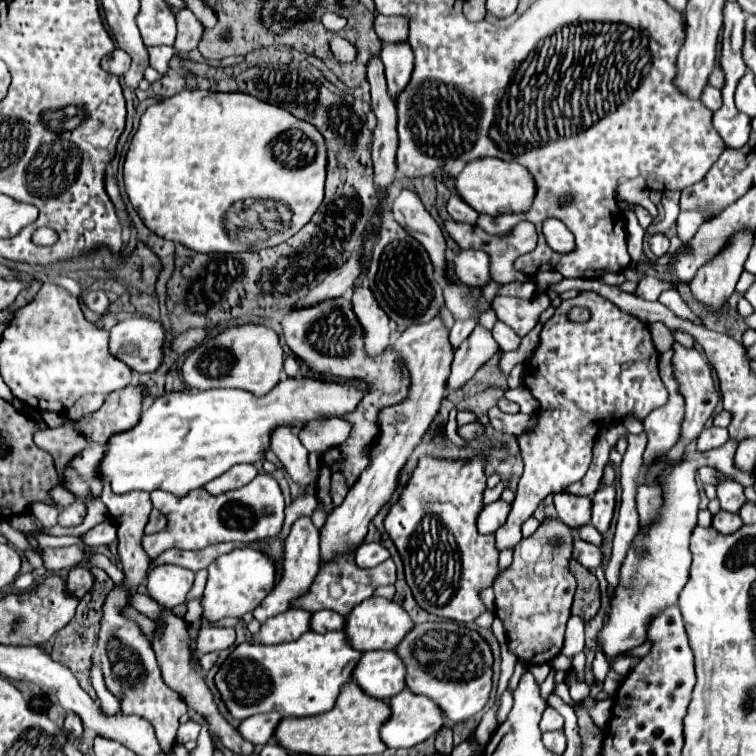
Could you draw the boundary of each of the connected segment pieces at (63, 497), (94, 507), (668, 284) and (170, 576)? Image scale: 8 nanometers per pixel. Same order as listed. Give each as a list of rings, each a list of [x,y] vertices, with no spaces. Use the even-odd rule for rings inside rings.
[[[61,484],[51,490],[51,498],[53,498],[53,502],[57,504],[57,508],[65,508],[65,506],[69,506],[69,504],[73,504],[73,502],[77,500],[77,498],[75,498],[69,490],[65,490]]]
[[[93,500],[87,504],[87,516],[85,516],[83,524],[75,526],[75,528],[67,528],[67,536],[81,536],[105,520],[109,520],[109,512],[105,510],[105,504],[101,504],[101,500]]]
[[[645,276],[641,278],[635,294],[645,300],[657,300],[663,290],[671,290],[671,288],[677,288],[673,280],[659,280],[657,276]]]
[[[159,564],[149,568],[147,574],[147,592],[163,608],[175,608],[185,602],[187,592],[191,590],[195,574],[187,568],[175,564]]]

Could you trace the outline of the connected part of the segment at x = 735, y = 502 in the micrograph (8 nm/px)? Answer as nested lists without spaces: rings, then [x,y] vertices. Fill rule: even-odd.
[[[723,482],[717,486],[717,498],[721,502],[721,508],[727,512],[737,514],[741,510],[741,506],[747,502],[745,494],[743,494],[743,486],[737,482]]]

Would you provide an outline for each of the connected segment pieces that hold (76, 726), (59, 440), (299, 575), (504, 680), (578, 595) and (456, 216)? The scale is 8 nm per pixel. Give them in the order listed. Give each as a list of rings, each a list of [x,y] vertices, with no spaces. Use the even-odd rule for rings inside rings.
[[[67,714],[65,728],[67,728],[67,734],[75,736],[77,740],[83,738],[83,724],[81,724],[81,718],[77,714]]]
[[[65,418],[65,422],[59,428],[47,428],[43,432],[35,432],[33,436],[35,444],[39,448],[45,448],[57,464],[69,464],[75,454],[87,448],[87,440],[77,428],[71,426],[71,420]]]
[[[301,516],[293,522],[291,532],[285,540],[285,560],[283,560],[283,574],[279,584],[269,592],[269,596],[265,596],[265,600],[253,610],[253,616],[259,622],[265,622],[267,618],[285,612],[289,608],[289,602],[295,600],[295,596],[305,594],[309,590],[309,584],[313,582],[313,576],[317,574],[319,568],[319,530],[313,526],[309,516]]]
[[[501,644],[501,673],[498,683],[498,689],[496,692],[496,706],[499,706],[500,704],[500,696],[505,691],[505,689],[508,687],[509,680],[514,672],[515,665],[517,663],[516,656],[509,652],[509,649],[507,648],[507,644]]]
[[[571,560],[571,572],[577,580],[577,592],[575,592],[575,602],[571,608],[571,614],[581,616],[585,622],[595,618],[595,614],[601,608],[601,590],[599,590],[599,580],[581,564]]]
[[[455,192],[451,194],[449,202],[447,202],[447,212],[455,222],[463,222],[463,224],[475,224],[477,222],[477,212],[473,212],[473,208],[469,208]]]

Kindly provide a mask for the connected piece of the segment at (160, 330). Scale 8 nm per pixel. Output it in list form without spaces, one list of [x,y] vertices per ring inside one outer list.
[[[129,318],[111,328],[109,348],[113,356],[135,372],[155,372],[163,362],[165,328],[151,318]]]

